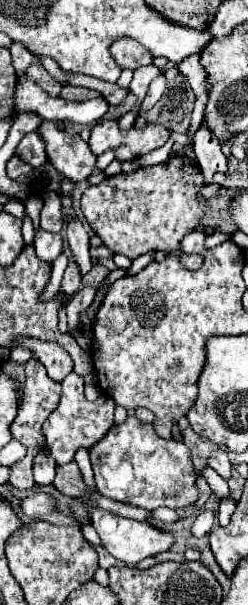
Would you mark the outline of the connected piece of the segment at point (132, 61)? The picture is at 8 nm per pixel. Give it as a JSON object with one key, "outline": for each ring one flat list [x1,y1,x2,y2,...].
{"outline":[[127,37,115,41,110,48,110,53,122,69,133,72,139,67,152,64,154,60,149,52,133,53,131,47,127,47]]}

